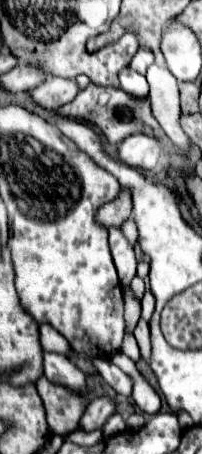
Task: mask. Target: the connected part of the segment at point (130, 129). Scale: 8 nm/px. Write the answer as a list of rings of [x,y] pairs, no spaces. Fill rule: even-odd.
[[[88,84],[86,90],[80,90],[78,96],[64,104],[60,108],[60,114],[62,116],[68,116],[68,118],[76,118],[76,120],[82,120],[82,122],[92,122],[96,124],[104,136],[108,138],[110,144],[120,144],[124,142],[124,138],[132,136],[132,134],[142,134],[146,128],[152,128],[152,130],[158,130],[160,124],[158,120],[154,118],[152,114],[152,106],[150,106],[150,98],[136,98],[128,92],[124,92],[122,88],[104,88],[104,86],[96,86],[96,84]]]

